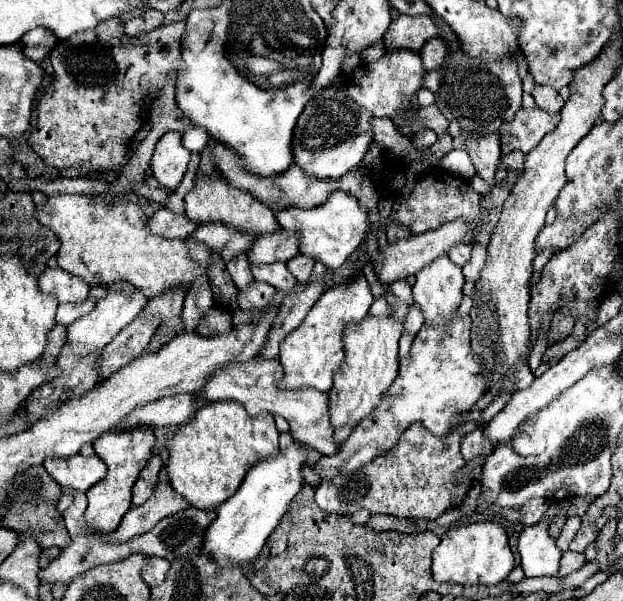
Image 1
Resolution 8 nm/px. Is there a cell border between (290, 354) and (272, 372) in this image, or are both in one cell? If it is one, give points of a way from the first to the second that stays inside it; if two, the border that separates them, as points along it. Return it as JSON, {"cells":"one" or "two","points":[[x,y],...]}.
{"cells":"two","points":[[278,359],[284,370],[283,379],[278,383],[282,389],[294,391],[309,387],[324,393]]}

